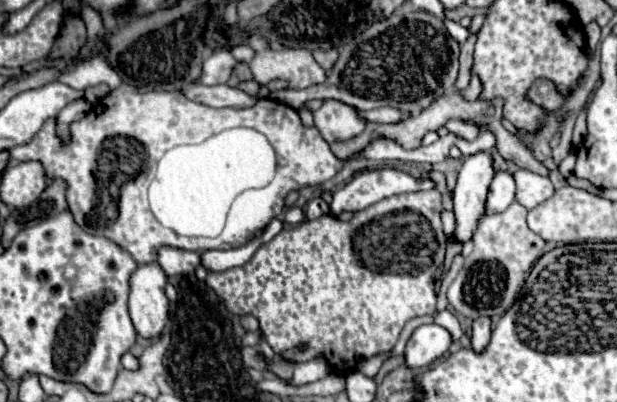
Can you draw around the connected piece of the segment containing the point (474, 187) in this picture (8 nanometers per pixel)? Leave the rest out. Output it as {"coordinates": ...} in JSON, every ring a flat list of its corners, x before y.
{"coordinates":[[480,151,464,159,454,187,454,215,456,229,452,233,454,243,466,243,474,237,478,221,484,215,486,193,494,177,492,159]]}

